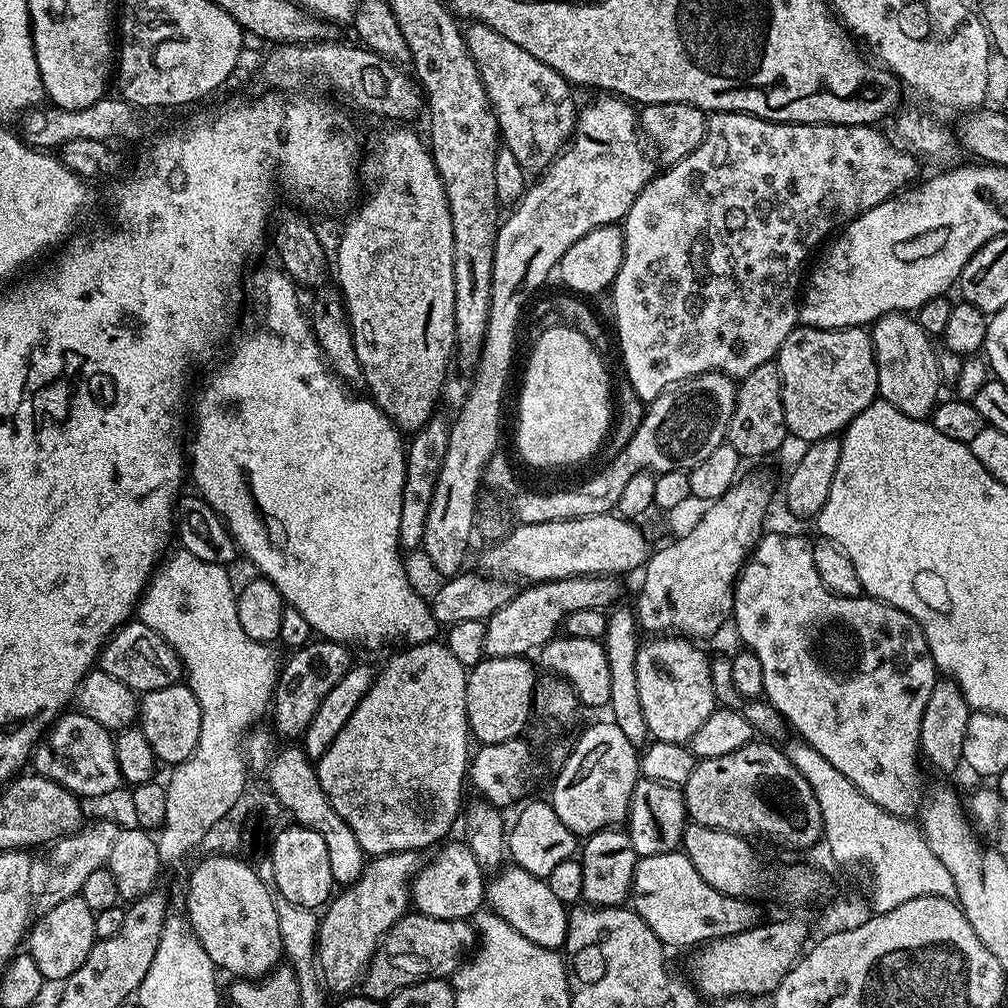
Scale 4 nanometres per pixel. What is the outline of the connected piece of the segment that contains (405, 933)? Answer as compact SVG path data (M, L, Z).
M406 914L384 937L380 947L372 955L372 961L364 971L363 995L384 1002L411 984L451 978L461 964L465 963L477 940L478 933L468 920Z

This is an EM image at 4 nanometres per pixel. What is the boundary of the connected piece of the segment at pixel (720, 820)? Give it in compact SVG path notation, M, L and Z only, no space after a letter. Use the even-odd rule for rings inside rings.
M753 742L742 746L742 750L733 750L730 754L722 754L722 758L710 758L709 760L700 760L696 765L694 774L690 774L690 778L684 785L682 791L684 794L684 805L688 811L689 821L693 824L701 824L707 828L717 828L723 832L733 832L735 836L745 838L753 838L752 836L769 836L772 840L777 840L780 844L789 844L792 848L808 848L811 844L820 844L824 834L824 823L822 822L822 810L818 806L818 798L814 798L814 790L810 790L810 782L806 782L806 778L802 778L802 774L798 774L798 770L794 766L794 762L790 762L787 751L775 748L772 742Z

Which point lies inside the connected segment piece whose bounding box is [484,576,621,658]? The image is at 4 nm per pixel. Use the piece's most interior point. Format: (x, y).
(532, 617)

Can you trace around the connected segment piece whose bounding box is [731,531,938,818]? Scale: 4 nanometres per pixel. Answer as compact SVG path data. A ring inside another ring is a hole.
M769 531L760 537L752 550L751 556L744 562L744 569L740 577L736 579L736 593L732 603L731 619L736 620L736 632L745 649L753 652L762 662L762 682L764 683L764 696L769 704L773 704L784 717L785 721L796 731L795 735L803 740L805 744L814 746L834 770L842 770L870 802L882 806L882 810L893 812L895 816L904 818L909 815L908 811L924 796L924 780L920 777L920 764L922 768L922 757L920 755L920 727L922 726L922 714L926 710L926 702L930 699L930 690L938 679L938 669L934 658L928 649L926 638L922 634L922 626L914 622L910 614L898 610L889 604L883 604L880 600L873 600L867 594L860 596L835 596L830 589L824 585L820 577L820 568L816 565L816 556L812 548L800 536L783 536L780 532Z

